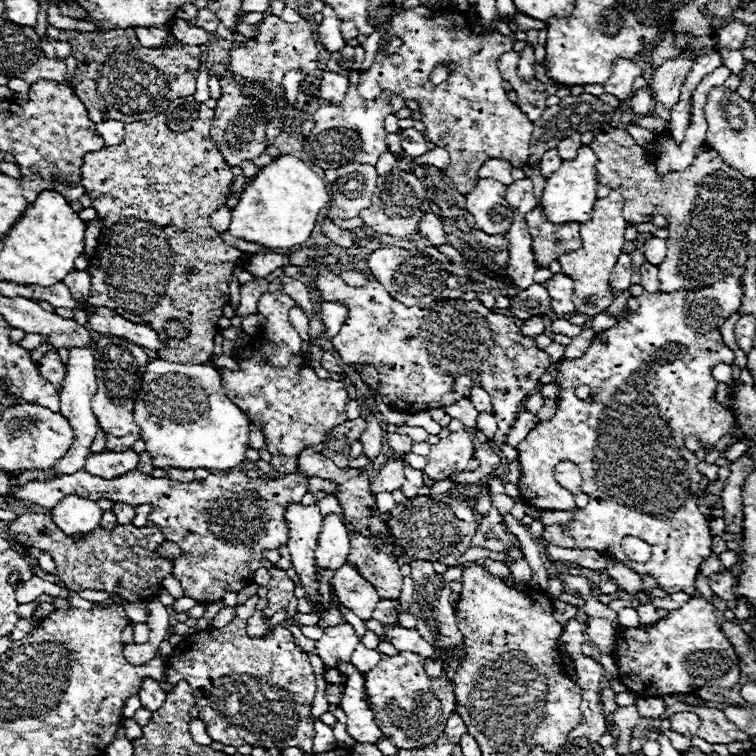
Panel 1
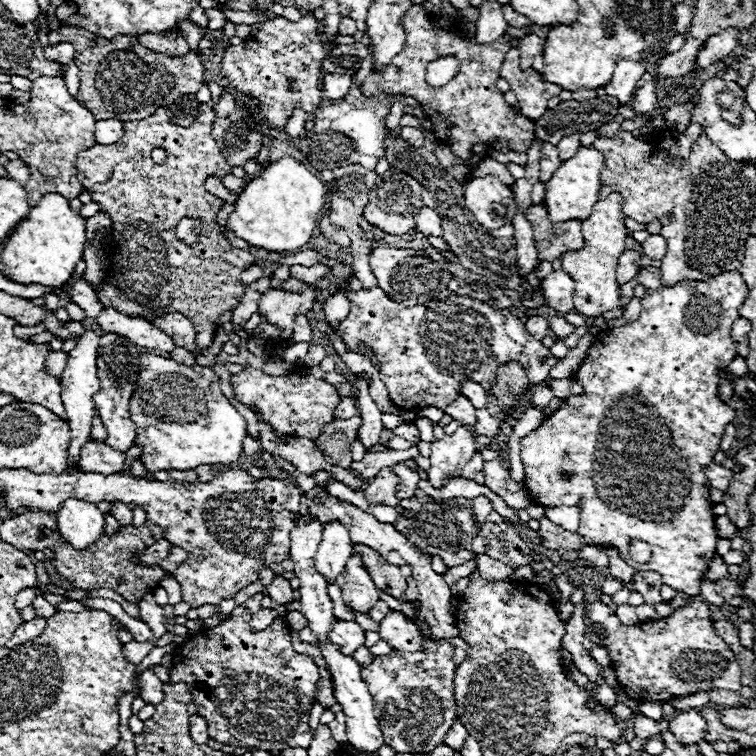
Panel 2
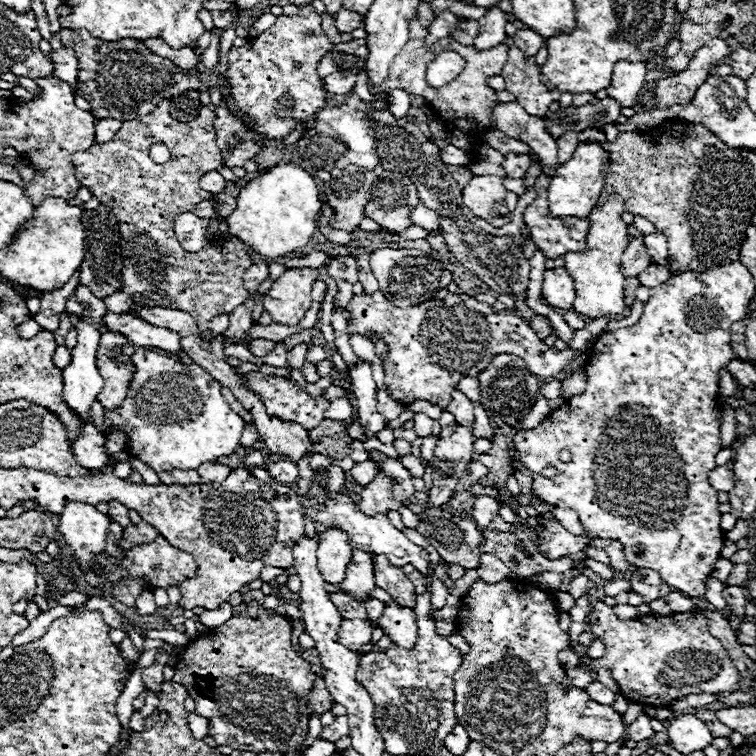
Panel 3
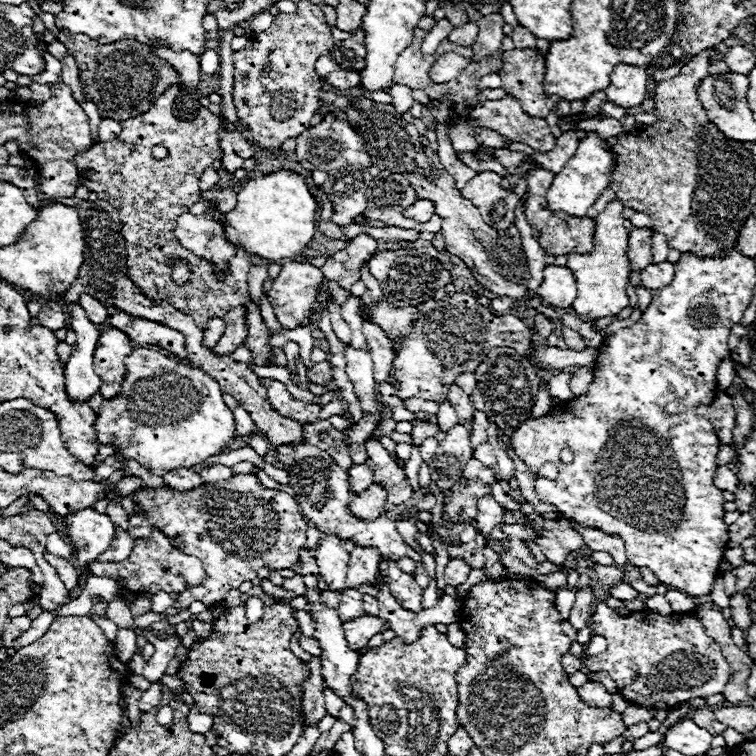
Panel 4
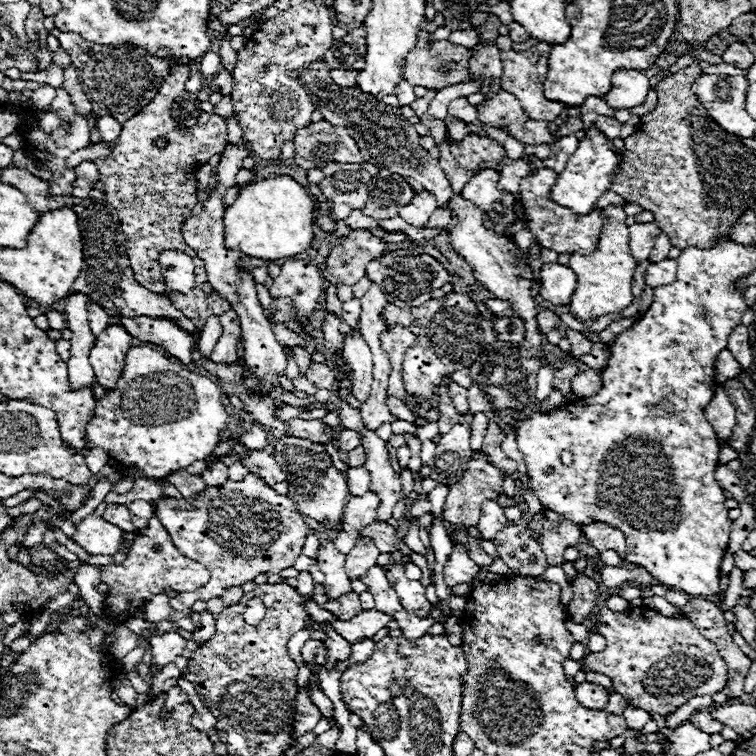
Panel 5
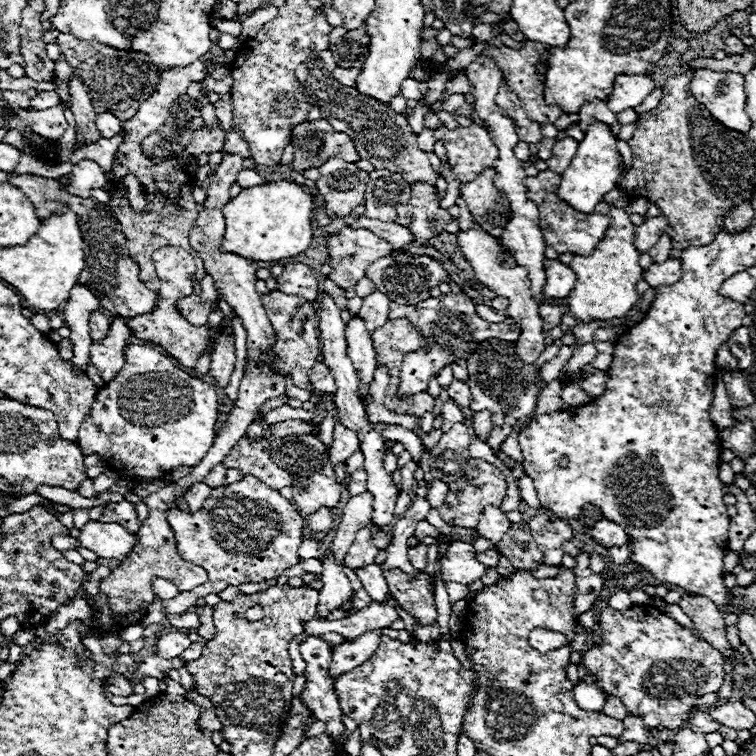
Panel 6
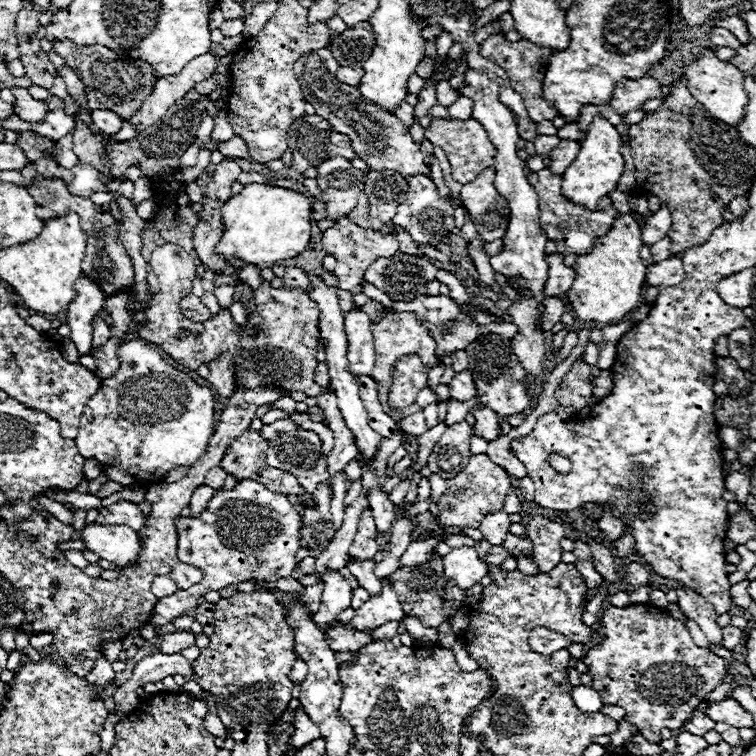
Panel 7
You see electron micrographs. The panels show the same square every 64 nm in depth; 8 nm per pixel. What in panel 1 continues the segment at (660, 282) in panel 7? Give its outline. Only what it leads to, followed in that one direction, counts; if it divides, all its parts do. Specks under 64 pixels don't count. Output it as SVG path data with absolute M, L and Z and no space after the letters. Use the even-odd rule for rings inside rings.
M644 262L644 264L638 268L638 272L640 272L640 278L642 278L640 286L642 286L646 292L656 292L656 290L658 290L658 266Z

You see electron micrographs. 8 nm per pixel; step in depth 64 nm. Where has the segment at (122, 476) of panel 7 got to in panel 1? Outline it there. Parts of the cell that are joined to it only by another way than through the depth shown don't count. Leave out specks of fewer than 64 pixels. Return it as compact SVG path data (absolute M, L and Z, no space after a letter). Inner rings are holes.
M150 360L134 404L134 418L142 428L142 440L146 442L154 468L234 470L246 458L248 418L226 396L220 372L210 364Z

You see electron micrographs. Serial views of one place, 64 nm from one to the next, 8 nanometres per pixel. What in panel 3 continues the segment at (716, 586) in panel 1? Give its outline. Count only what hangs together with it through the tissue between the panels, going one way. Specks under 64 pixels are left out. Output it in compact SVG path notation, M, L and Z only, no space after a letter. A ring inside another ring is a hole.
M724 584L724 590L722 590L722 596L726 598L728 606L732 608L732 612L736 616L744 616L744 606L746 606L746 596L744 596L744 588L740 586L732 586L732 584Z

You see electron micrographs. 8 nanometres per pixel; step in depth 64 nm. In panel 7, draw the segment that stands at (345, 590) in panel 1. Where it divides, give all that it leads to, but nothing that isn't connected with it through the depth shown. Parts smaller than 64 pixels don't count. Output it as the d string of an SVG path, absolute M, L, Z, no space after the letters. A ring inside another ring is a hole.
M364 512L364 516L360 518L360 528L356 532L356 538L350 546L350 552L348 556L354 558L354 560L372 560L380 550L380 544L378 544L378 532L376 532L376 526L374 526L374 518L372 518L372 512Z

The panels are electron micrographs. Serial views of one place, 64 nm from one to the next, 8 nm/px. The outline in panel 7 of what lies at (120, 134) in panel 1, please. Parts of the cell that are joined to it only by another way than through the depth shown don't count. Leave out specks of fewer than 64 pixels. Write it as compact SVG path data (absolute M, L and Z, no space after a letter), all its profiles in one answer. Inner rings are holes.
M94 110L94 112L92 112L92 122L94 122L94 126L96 126L102 134L108 134L108 136L116 134L116 132L122 128L122 118L116 116L116 114L110 112L110 110Z

